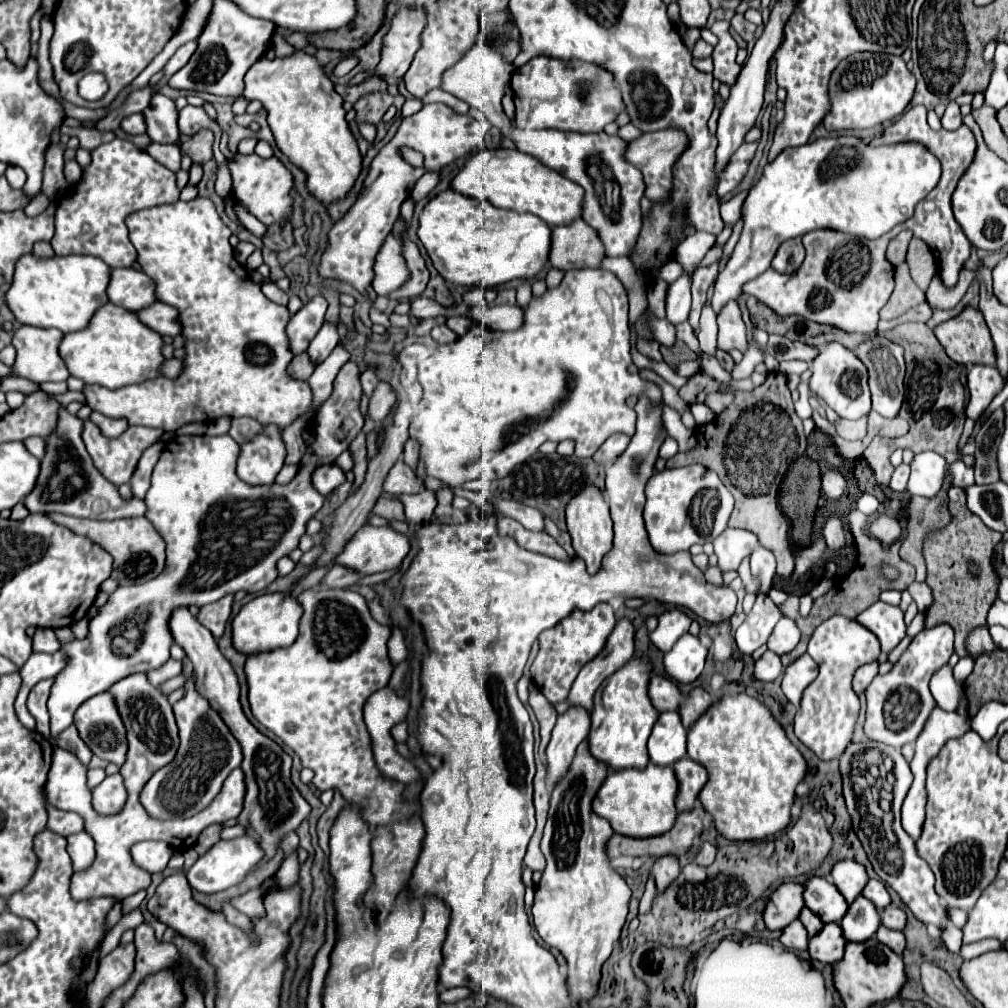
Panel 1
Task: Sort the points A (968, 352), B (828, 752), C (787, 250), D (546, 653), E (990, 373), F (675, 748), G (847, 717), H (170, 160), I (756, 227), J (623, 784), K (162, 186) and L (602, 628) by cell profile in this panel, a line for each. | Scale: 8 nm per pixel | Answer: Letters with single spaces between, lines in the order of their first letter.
A
B G
C
D L
E
F
H
I
J
K

